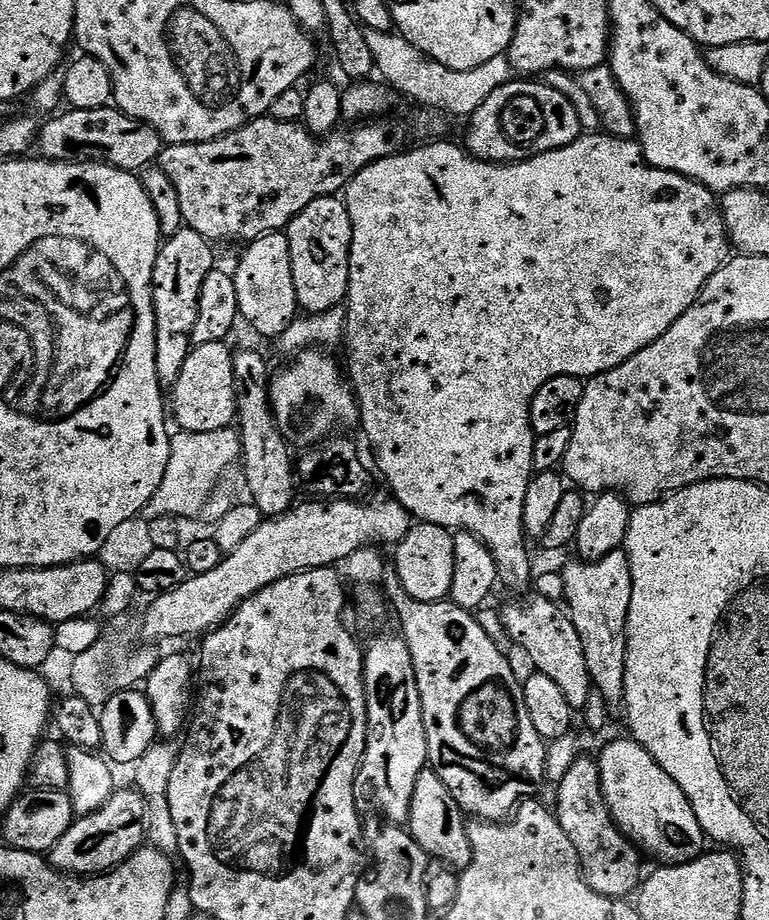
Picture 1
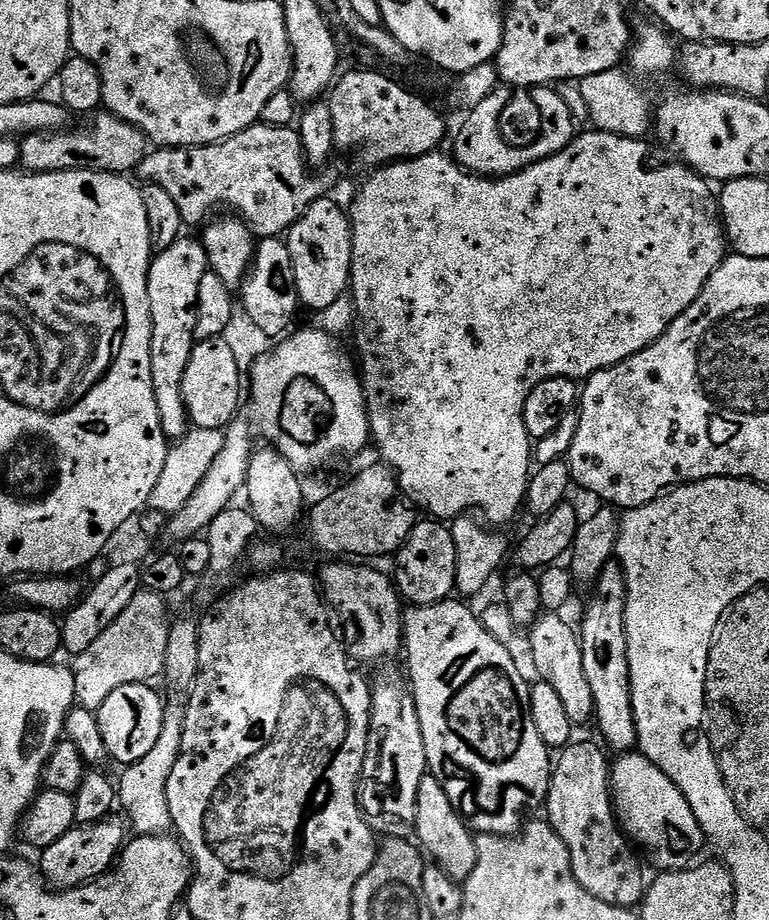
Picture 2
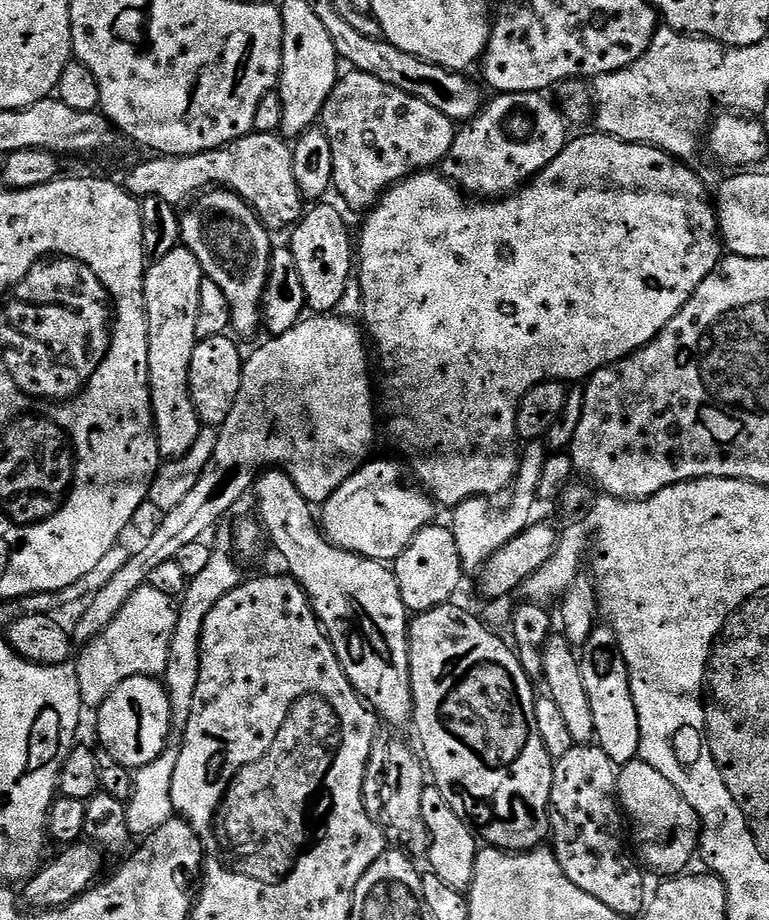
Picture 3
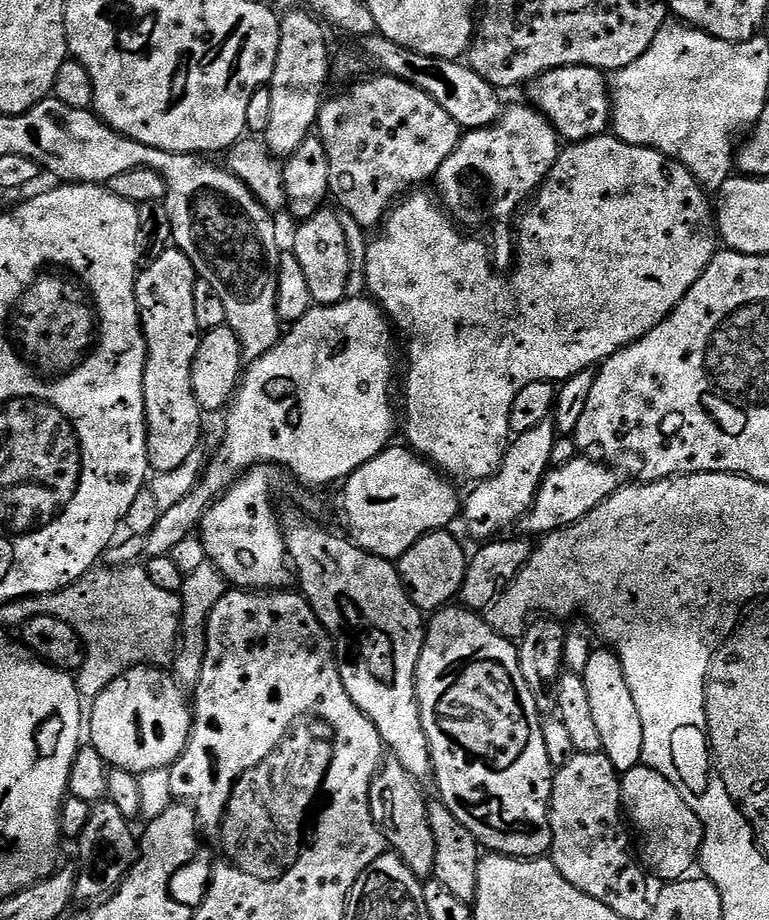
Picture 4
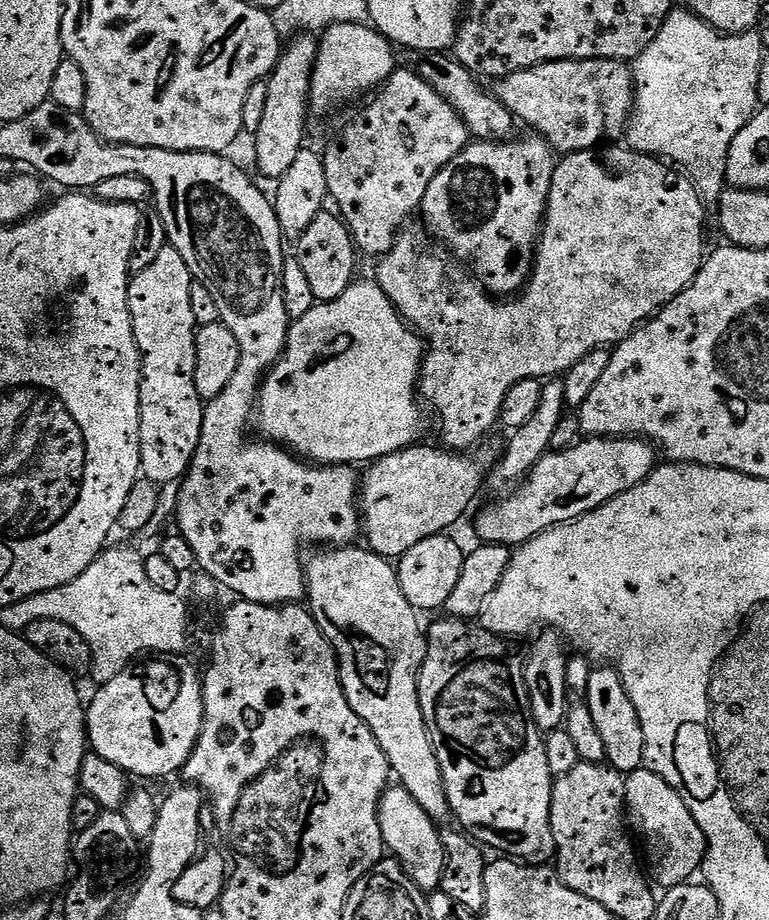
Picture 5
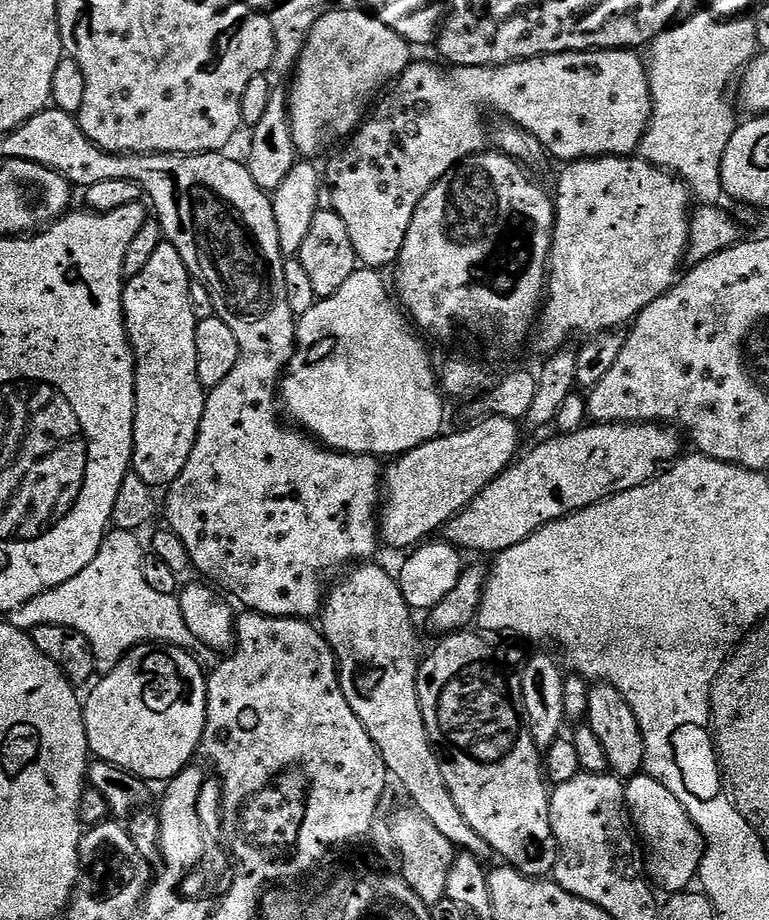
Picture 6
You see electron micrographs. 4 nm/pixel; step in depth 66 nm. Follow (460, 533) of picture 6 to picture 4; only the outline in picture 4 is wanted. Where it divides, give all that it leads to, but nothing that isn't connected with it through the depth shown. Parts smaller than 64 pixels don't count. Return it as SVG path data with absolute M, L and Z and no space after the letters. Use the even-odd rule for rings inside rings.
M577 454L574 459L565 464L557 464L545 476L532 509L519 521L521 528L529 537L543 537L550 532L557 532L559 528L566 528L576 524L585 516L590 514L606 498L610 498L622 487L620 476L612 468L599 464L596 460L588 460L587 455Z

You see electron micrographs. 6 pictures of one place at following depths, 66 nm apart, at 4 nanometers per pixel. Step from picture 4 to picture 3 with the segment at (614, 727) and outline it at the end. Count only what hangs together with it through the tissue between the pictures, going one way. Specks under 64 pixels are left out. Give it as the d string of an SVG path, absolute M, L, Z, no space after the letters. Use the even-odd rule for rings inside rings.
M597 626L582 647L580 656L582 682L590 694L590 711L594 713L595 743L618 766L629 764L640 755L642 730L638 722L638 706L634 706L632 679L628 677L626 658L620 649L620 638L610 626Z

